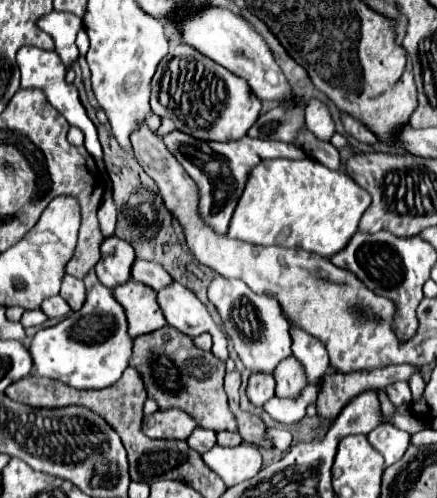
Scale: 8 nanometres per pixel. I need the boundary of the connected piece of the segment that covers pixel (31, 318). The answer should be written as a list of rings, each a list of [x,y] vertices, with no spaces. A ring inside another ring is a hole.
[[[38,308],[38,310],[24,310],[22,314],[22,326],[30,328],[30,326],[40,326],[42,322],[46,322],[46,314]]]

